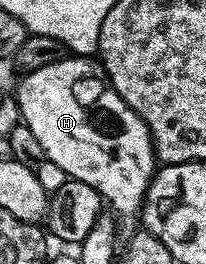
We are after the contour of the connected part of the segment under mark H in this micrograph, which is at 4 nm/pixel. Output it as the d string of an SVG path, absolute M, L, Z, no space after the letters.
M68 56L60 62L49 64L48 67L37 68L36 71L24 73L21 79L23 79L23 83L20 84L19 90L17 89L21 122L22 125L29 128L29 132L33 132L33 136L37 136L37 141L41 143L41 148L45 148L47 161L59 165L66 172L68 179L89 184L89 188L93 188L98 192L103 197L104 203L121 219L121 230L122 232L124 230L124 235L130 236L134 234L137 229L137 219L140 217L143 208L143 197L147 194L147 189L151 184L152 178L155 177L157 169L155 145L151 142L151 133L147 125L141 120L141 116L137 116L137 112L133 112L129 108L129 104L125 104L125 100L121 100L121 96L112 88L111 81L104 74L102 65L87 56Z

